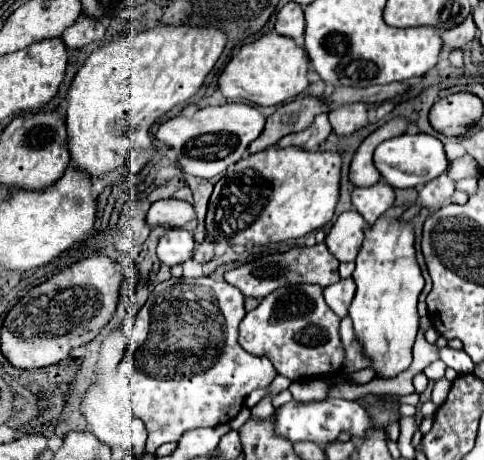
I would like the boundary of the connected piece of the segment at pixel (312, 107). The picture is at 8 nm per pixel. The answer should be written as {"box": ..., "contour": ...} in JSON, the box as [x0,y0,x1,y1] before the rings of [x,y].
{"box":[249,97,329,153],"contour":[[[317,97],[295,99],[283,107],[279,107],[269,119],[263,133],[249,145],[249,153],[263,151],[267,147],[277,145],[277,141],[289,133],[303,131],[309,127],[319,113],[327,113],[329,109]]]}

